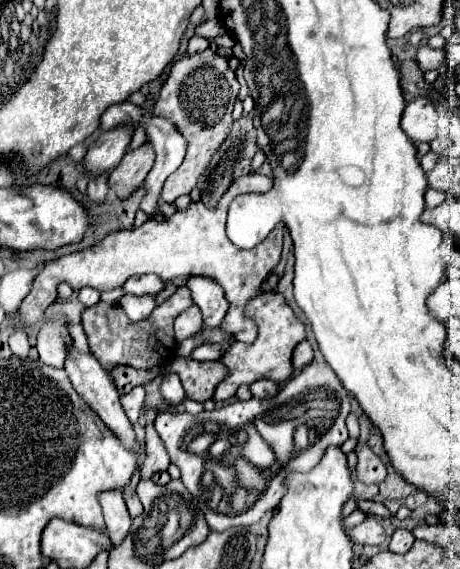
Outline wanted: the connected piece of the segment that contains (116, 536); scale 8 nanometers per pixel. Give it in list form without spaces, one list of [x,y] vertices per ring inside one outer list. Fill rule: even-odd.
[[[105,492],[101,496],[101,508],[103,508],[103,516],[105,516],[107,534],[113,542],[113,546],[119,546],[127,538],[129,526],[131,526],[131,516],[127,512],[127,506],[123,504],[123,494]]]

